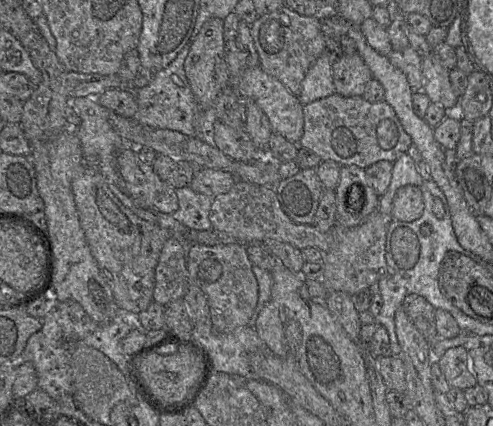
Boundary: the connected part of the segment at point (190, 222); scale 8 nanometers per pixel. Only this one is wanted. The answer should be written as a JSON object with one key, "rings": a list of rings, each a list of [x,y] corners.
{"rings":[[[189,185],[175,189],[179,207],[172,216],[189,229],[212,229],[209,211],[215,197],[193,191]]]}

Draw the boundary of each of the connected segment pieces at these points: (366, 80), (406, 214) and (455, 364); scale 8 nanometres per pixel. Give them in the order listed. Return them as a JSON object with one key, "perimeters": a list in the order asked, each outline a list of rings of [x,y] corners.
{"perimeters":[[[[358,53],[339,57],[332,64],[335,93],[344,97],[362,97],[373,76]]],[[[405,185],[398,189],[392,202],[392,219],[412,222],[422,216],[424,198],[419,186]]],[[[457,346],[447,349],[437,359],[437,363],[450,387],[465,390],[477,385],[470,364],[469,351],[465,347]]]]}

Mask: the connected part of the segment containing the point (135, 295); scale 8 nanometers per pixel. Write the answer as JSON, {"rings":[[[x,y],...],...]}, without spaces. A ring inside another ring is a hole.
{"rings":[[[84,166],[72,180],[72,191],[87,244],[112,291],[117,306],[128,315],[137,316],[154,301],[155,269],[164,243],[173,235],[157,223],[150,223],[139,218],[131,209],[124,206],[111,192],[104,176],[98,170]]]}

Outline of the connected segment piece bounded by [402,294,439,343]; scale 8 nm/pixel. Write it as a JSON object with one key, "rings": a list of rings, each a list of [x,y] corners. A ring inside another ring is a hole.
{"rings":[[[409,294],[404,298],[402,308],[429,343],[439,338],[435,325],[436,309],[424,297]]]}

